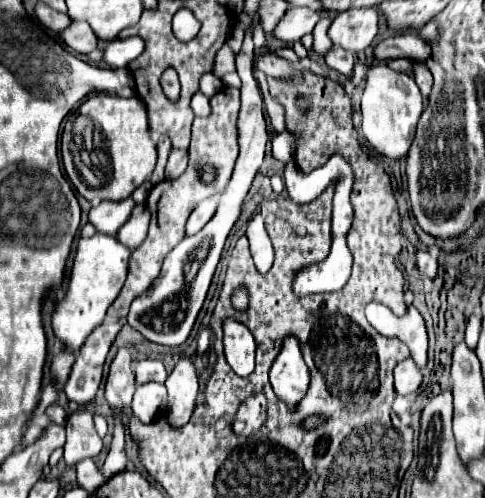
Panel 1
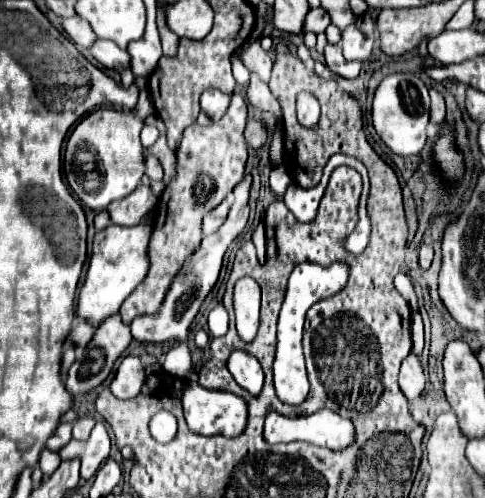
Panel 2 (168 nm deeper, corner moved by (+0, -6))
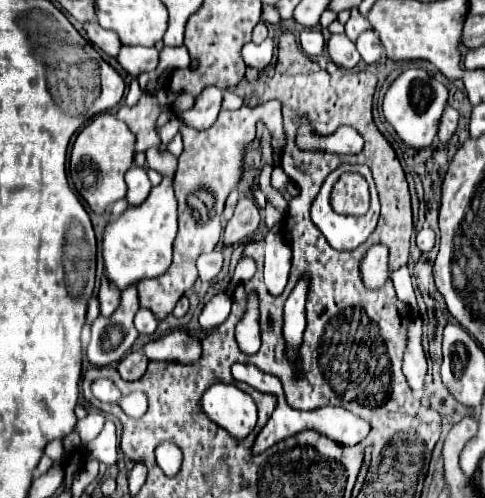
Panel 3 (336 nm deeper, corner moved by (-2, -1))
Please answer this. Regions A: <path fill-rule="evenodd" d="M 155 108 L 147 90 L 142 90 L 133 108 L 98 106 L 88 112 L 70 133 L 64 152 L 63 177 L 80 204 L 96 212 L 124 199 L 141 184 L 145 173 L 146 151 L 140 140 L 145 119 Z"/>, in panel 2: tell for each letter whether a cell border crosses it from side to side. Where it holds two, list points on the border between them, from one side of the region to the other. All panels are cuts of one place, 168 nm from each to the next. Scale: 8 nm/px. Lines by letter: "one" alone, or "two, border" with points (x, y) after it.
A: one

